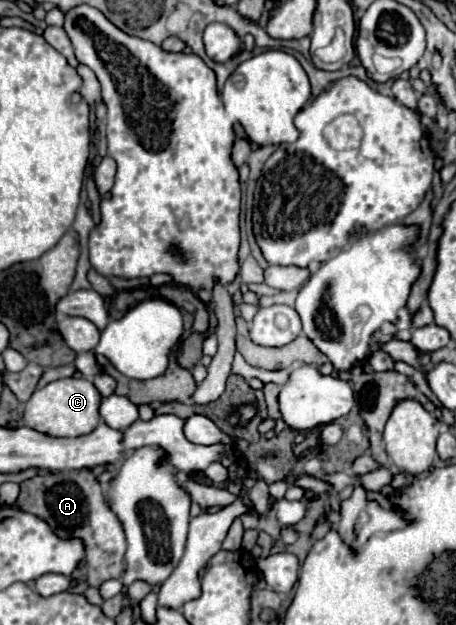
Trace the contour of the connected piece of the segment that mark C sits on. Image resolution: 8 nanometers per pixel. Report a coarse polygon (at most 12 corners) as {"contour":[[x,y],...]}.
{"contour":[[62,378],[24,404],[24,424],[56,438],[100,422],[102,396],[86,378]]}

